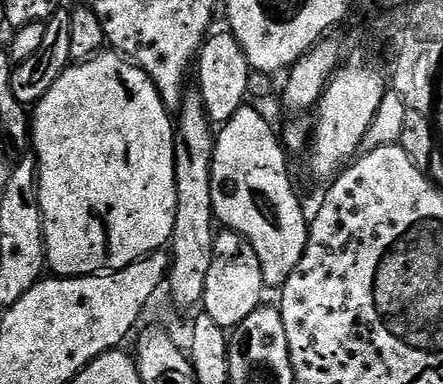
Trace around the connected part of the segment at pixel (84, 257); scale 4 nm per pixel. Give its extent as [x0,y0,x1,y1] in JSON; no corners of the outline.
[30,52,178,278]

